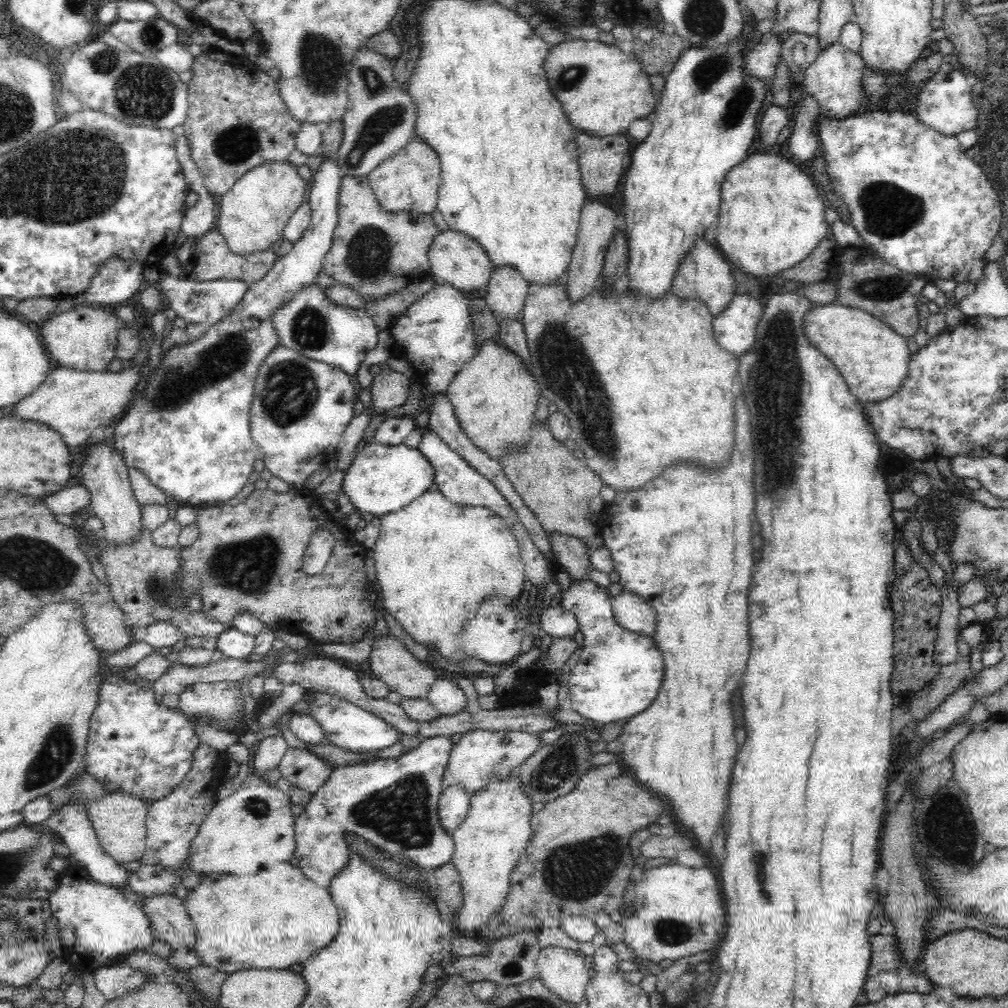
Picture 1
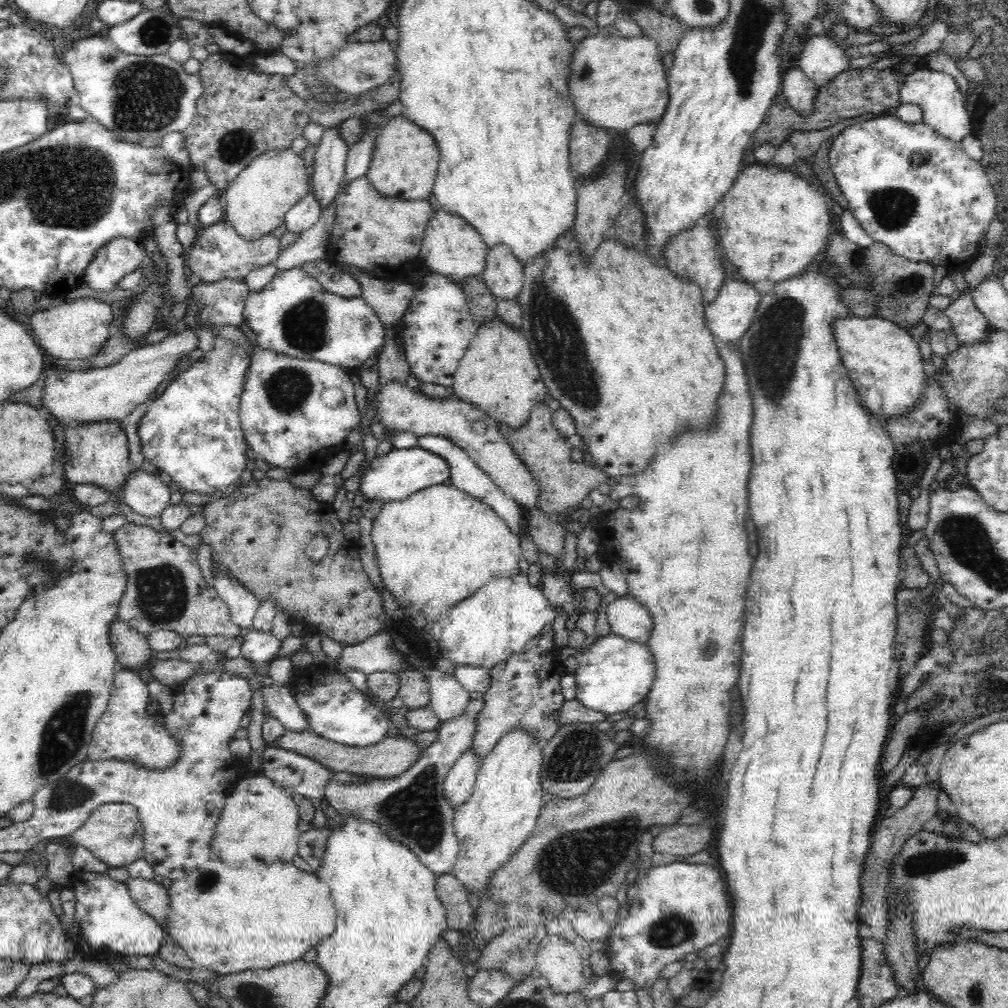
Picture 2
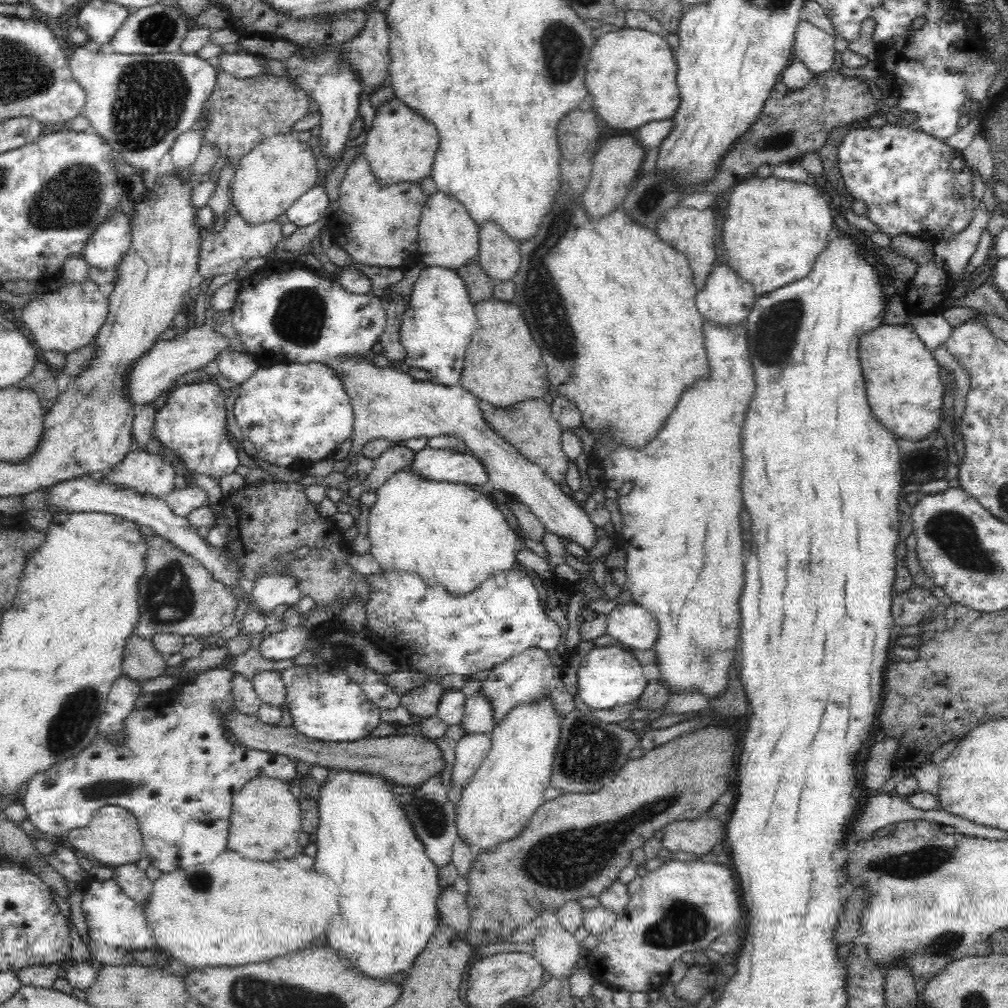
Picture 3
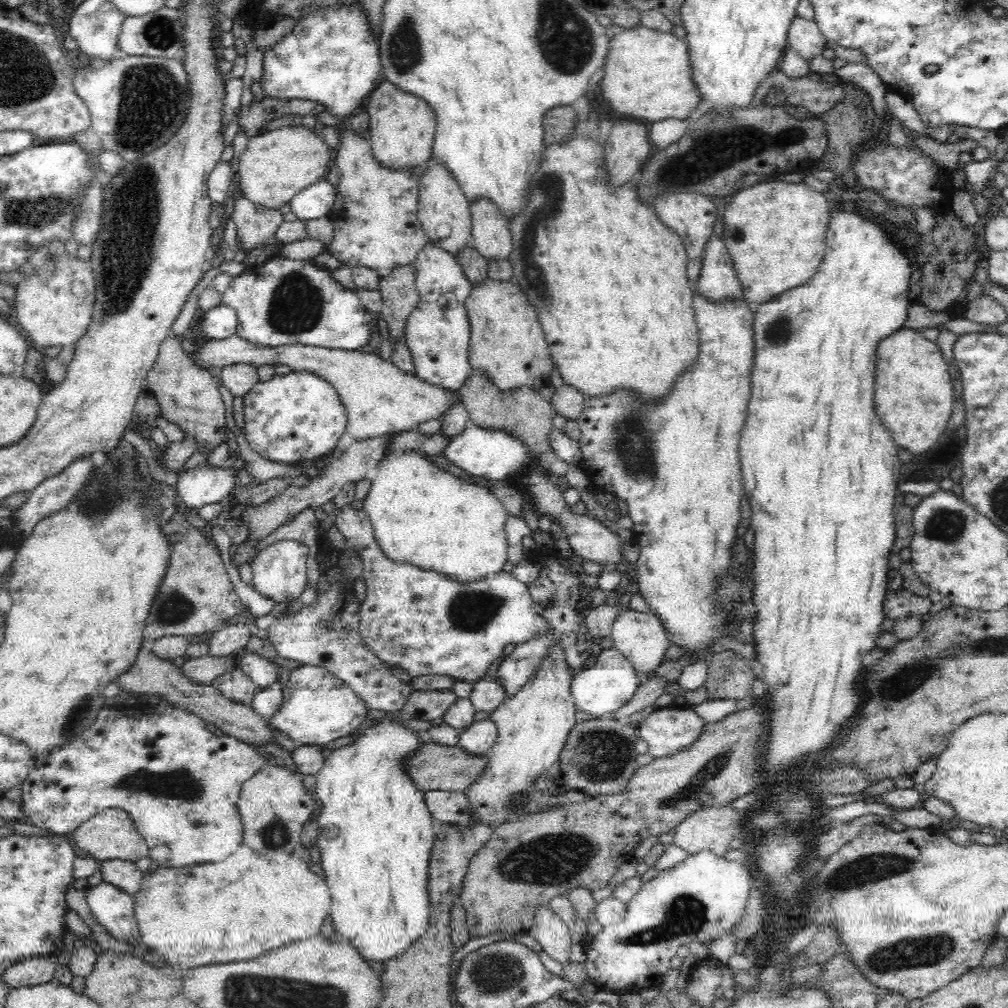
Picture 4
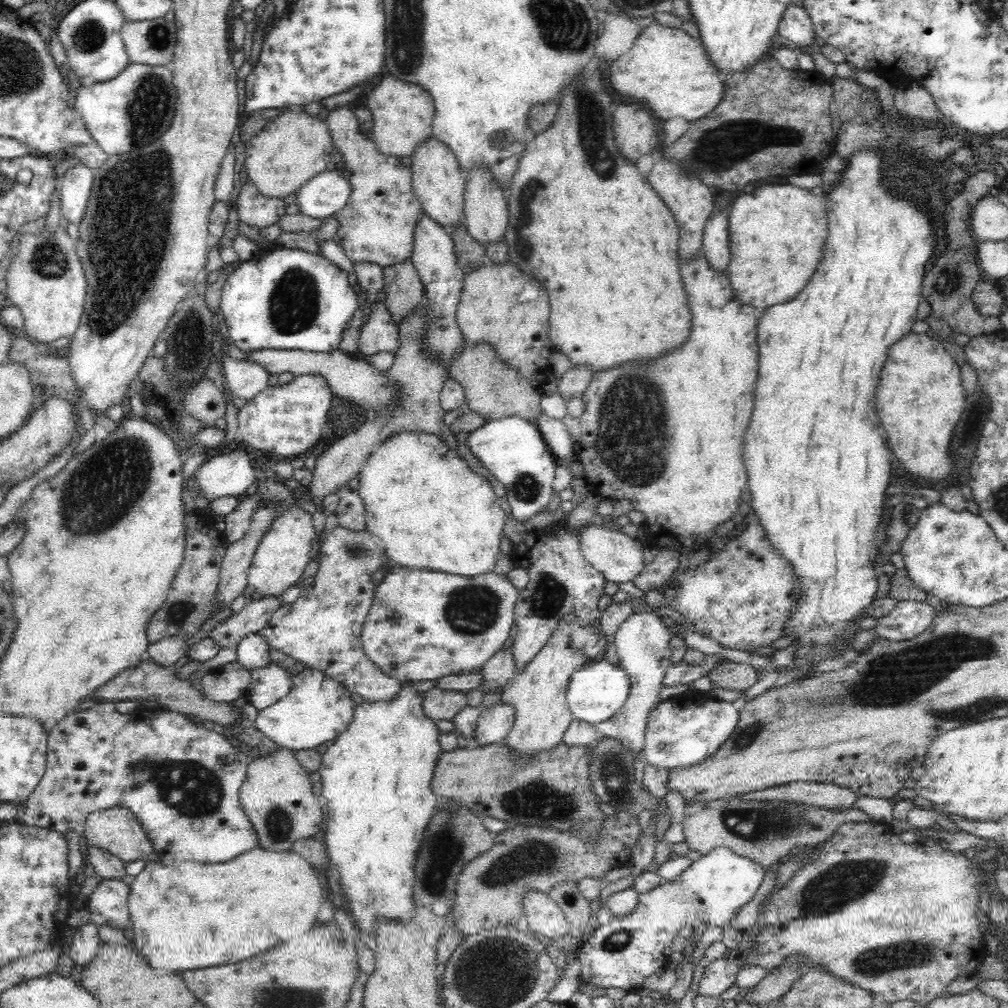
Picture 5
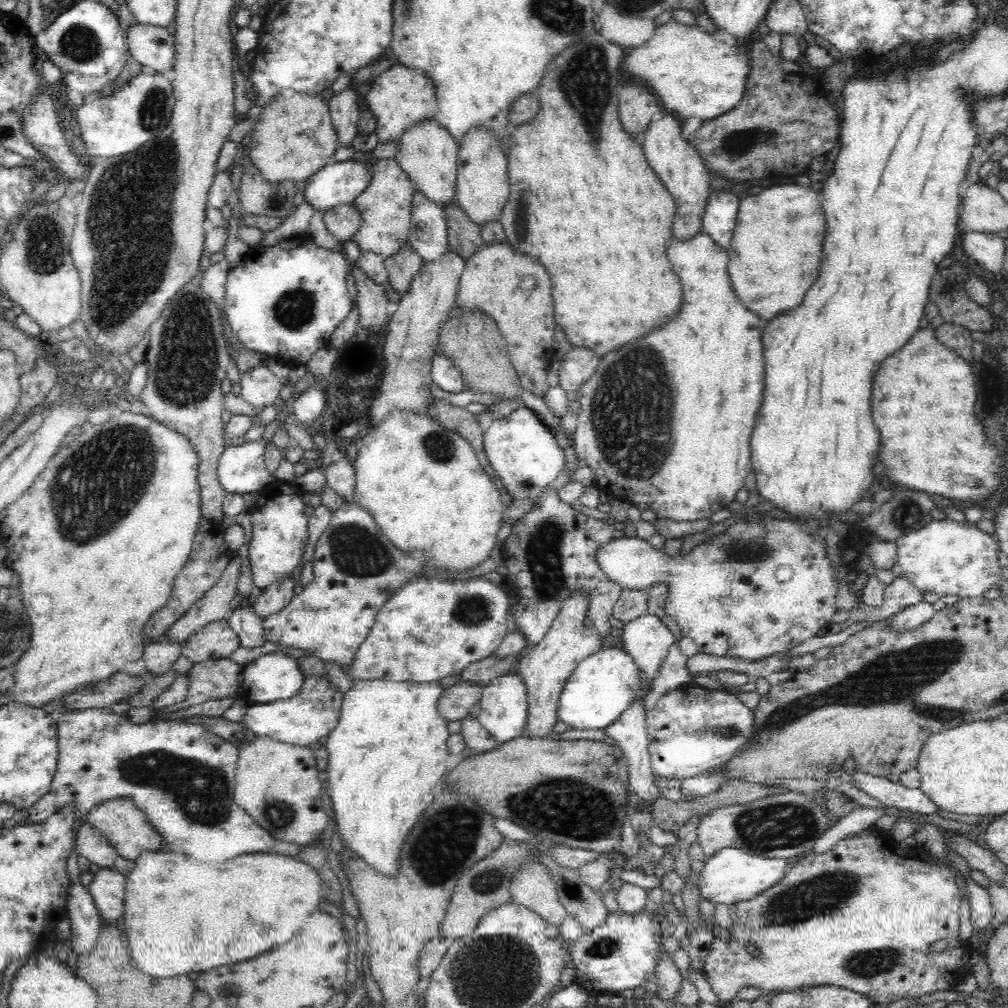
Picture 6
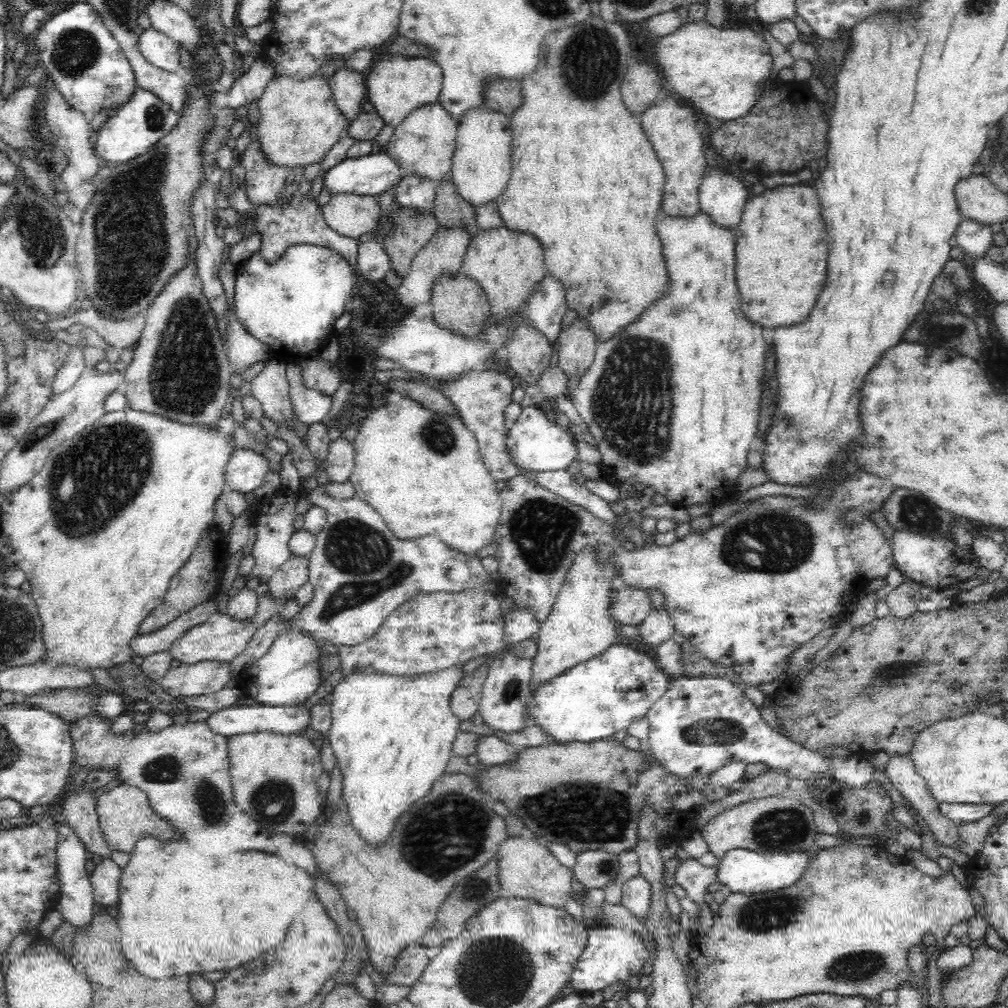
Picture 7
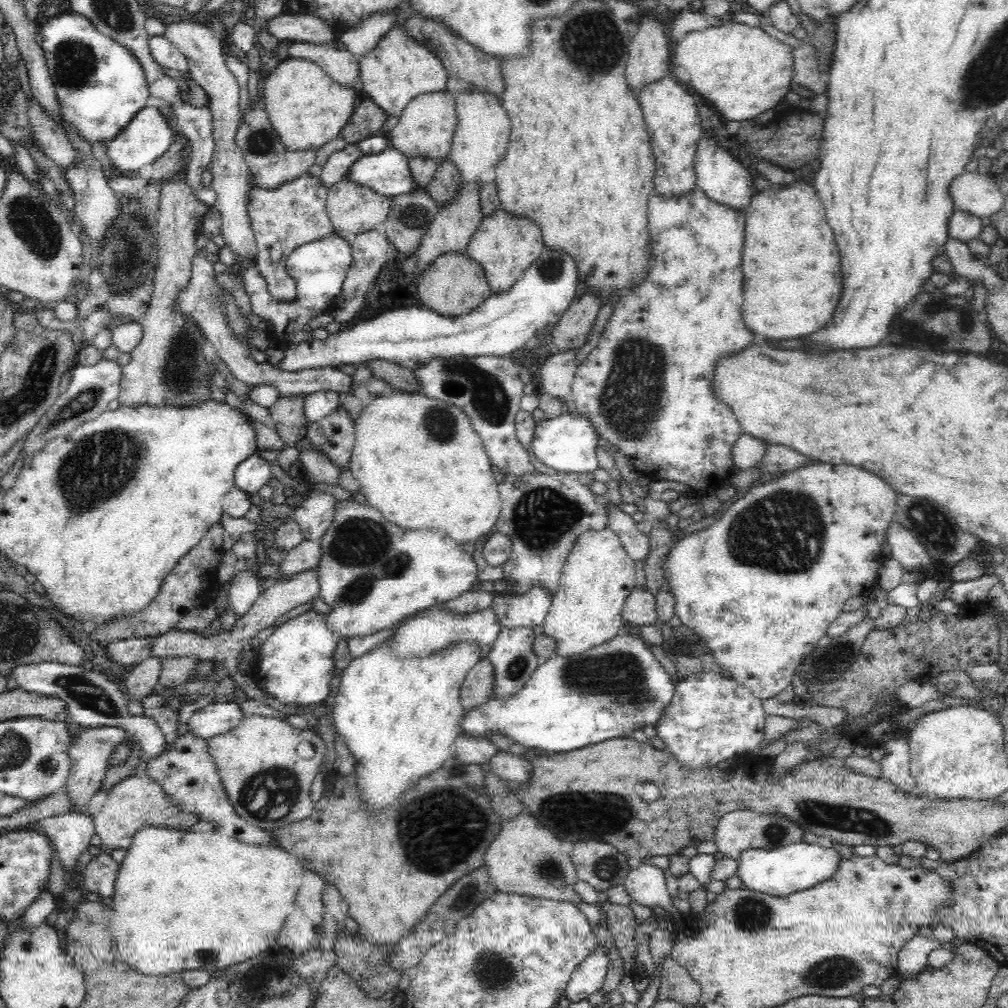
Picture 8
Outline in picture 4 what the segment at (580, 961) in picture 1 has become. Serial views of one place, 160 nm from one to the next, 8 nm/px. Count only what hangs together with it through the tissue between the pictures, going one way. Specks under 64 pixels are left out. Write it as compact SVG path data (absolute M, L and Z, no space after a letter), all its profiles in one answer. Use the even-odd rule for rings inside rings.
M549 906L538 907L532 917L529 933L542 947L550 958L560 964L570 962L573 940L569 934L569 927Z

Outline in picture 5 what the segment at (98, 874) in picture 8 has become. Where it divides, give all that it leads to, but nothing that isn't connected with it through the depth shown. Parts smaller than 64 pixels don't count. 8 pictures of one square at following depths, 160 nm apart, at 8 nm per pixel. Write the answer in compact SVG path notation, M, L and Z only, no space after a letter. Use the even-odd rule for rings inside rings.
M102 879L87 901L86 908L92 913L91 922L99 928L111 926L124 931L130 927L130 892L131 888L119 879Z

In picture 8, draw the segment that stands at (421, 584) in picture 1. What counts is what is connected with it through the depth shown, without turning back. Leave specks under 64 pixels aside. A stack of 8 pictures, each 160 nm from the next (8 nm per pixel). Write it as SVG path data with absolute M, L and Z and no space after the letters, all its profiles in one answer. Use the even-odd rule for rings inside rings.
M387 391L355 421L349 471L366 503L403 530L442 530L459 545L487 538L501 511L492 468L467 414L424 394Z

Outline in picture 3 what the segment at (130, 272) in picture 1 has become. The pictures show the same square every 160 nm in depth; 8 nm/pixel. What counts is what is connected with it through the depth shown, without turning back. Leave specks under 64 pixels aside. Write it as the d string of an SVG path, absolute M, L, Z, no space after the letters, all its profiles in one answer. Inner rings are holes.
M116 211L88 239L84 245L82 257L92 268L110 270L124 258L131 242L131 222L128 222L124 212Z

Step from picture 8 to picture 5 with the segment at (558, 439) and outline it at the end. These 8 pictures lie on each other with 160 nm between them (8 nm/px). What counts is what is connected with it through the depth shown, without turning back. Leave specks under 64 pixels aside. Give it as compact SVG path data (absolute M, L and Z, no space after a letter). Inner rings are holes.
M509 415L487 422L468 434L466 445L472 455L505 486L513 518L524 523L542 511L550 502L558 460L546 447L539 428L519 415Z

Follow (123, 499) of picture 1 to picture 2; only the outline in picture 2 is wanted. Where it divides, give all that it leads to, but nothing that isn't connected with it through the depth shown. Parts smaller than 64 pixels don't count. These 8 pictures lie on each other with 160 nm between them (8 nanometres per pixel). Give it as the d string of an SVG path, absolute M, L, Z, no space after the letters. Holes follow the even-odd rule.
M111 420L108 423L78 424L65 428L66 462L64 462L64 480L72 484L86 483L102 487L108 491L110 500L121 504L121 490L131 476L127 434L120 430L122 424Z

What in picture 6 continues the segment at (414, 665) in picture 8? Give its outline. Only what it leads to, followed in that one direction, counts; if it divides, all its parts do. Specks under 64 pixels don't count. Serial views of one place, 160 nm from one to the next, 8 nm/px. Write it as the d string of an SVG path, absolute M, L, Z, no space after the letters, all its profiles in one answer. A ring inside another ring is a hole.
M354 681L352 690L343 694L337 726L323 741L328 754L327 769L322 776L327 783L326 805L330 805L334 813L341 842L384 875L397 875L402 844L415 827L417 818L432 804L447 772L447 720L436 710L442 690L438 681Z

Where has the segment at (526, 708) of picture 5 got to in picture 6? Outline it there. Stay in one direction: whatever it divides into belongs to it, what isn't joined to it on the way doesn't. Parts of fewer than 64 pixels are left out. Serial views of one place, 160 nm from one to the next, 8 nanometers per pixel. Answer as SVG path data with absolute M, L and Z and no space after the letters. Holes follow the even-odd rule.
M574 591L561 602L561 609L546 636L518 660L517 672L523 679L528 701L527 728L523 736L539 739L556 737L554 727L559 721L557 704L565 682L583 659L602 648L602 639L594 633L587 620L587 608L586 591Z

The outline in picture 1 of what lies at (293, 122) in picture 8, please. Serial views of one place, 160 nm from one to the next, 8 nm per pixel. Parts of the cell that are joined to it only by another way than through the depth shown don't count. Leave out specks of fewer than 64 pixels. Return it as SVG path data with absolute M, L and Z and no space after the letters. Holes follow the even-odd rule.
M289 160L267 162L241 175L231 190L220 198L220 211L216 229L228 249L235 255L246 256L264 252L280 240L290 217L304 204L308 184Z

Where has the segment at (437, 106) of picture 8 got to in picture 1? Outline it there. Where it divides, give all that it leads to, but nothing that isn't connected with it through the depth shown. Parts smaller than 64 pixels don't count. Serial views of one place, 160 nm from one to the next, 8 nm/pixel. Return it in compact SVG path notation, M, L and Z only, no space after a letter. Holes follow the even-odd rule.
M450 229L436 235L435 241L429 246L428 256L433 276L462 292L485 290L494 269L492 261L476 239Z

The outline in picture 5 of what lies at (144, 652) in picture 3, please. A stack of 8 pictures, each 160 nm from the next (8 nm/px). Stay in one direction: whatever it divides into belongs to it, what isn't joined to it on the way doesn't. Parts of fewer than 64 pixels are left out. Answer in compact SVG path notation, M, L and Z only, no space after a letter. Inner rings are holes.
M145 657L136 666L128 667L121 671L115 678L106 682L94 694L102 703L117 703L122 700L153 699L168 707L168 710L187 712L189 717L198 717L205 721L214 722L216 725L231 727L240 722L246 722L241 716L241 710L230 702L216 702L208 700L198 686L194 686L190 680L181 680L176 676L176 670L168 666L160 666L157 662Z

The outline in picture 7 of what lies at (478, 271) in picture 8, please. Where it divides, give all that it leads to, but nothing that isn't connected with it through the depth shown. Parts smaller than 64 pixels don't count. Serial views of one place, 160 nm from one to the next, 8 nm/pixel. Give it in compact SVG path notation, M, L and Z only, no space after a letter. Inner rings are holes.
M462 273L454 276L438 275L433 283L430 304L433 308L433 318L440 327L466 336L468 339L480 335L485 329L485 323L488 323L492 316L491 306L482 287Z

